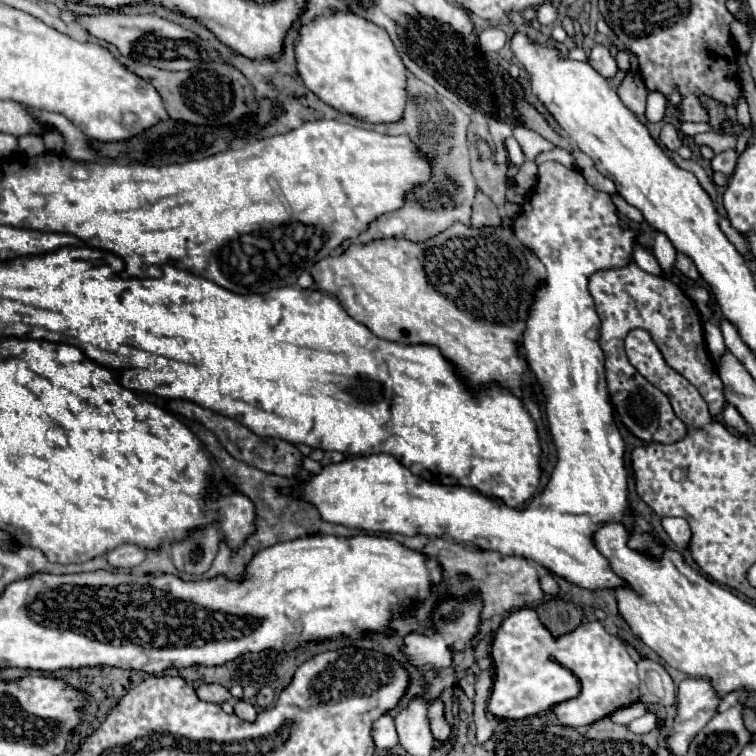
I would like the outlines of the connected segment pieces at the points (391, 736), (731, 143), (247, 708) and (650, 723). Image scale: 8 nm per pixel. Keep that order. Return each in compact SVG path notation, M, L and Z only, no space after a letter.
M383 714L375 724L373 724L373 742L379 750L391 750L393 746L399 744L397 732L395 732L395 722L391 714Z
M705 132L705 134L697 134L695 136L695 142L697 144L707 144L709 148L713 148L715 152L723 152L727 148L735 148L736 135L721 135L715 134L715 132Z
M245 700L235 702L235 714L245 722L255 722L255 718L257 718L255 706L251 702L245 702Z
M647 712L645 716L641 716L641 718L627 724L627 730L635 732L635 734L645 734L645 732L651 732L655 728L657 728L657 716L651 714L651 712Z

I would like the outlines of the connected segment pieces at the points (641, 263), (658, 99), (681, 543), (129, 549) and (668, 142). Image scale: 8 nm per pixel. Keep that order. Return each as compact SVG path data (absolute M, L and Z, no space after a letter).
M637 246L637 248L635 248L635 256L633 256L633 260L635 260L635 264L637 264L637 266L639 266L641 270L645 270L647 274L655 274L655 276L665 276L665 274L663 274L663 270L661 270L661 266L657 264L655 256L653 256L651 252L647 252L645 248Z
M647 90L647 120L661 122L665 118L667 98L659 90Z
M663 518L661 520L665 534L677 550L685 550L691 540L691 528L685 518Z
M121 544L107 554L107 562L115 568L133 568L145 560L145 552L133 544Z
M665 124L663 130L661 130L661 142L669 148L669 150L679 150L679 146L683 144L681 142L681 134L679 130L673 126L673 124Z

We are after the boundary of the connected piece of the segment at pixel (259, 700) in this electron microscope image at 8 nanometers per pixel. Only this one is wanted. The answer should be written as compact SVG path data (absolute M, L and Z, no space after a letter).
M265 686L265 688L259 690L259 694L257 694L257 698L255 698L255 704L257 704L259 708L269 708L269 706L273 704L273 700L275 700L275 692L273 692L269 686Z

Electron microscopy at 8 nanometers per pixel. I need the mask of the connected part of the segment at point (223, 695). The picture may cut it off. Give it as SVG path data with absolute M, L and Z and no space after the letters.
M203 684L203 686L197 688L197 696L203 702L213 702L213 704L223 704L223 702L231 700L229 690L221 684Z

